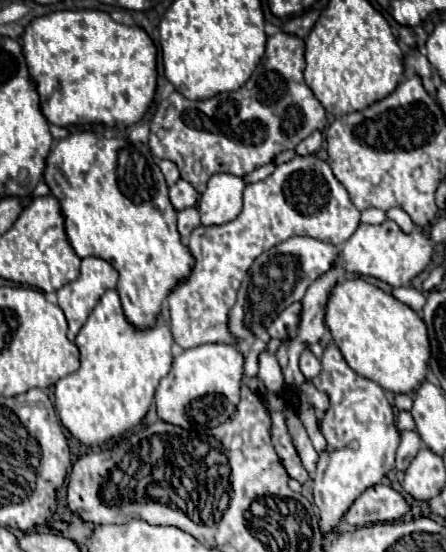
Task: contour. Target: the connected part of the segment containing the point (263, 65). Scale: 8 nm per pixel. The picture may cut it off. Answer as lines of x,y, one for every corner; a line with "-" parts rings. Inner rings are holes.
278,32
268,38
266,54
252,72
250,80
234,92
222,92
220,96
208,100
186,100
180,92
172,92
160,106
156,108
150,120
150,140
148,146
158,160
170,160
178,166
180,176
190,182
198,192
206,190
206,182
216,172
228,172
244,178
260,166
270,164
276,154
284,150
294,150
304,138
308,138
316,128
326,126
326,112
322,104
316,100
312,90
306,86
304,78
304,40
290,36
286,32
-
200,162
200,174
194,172
194,164

